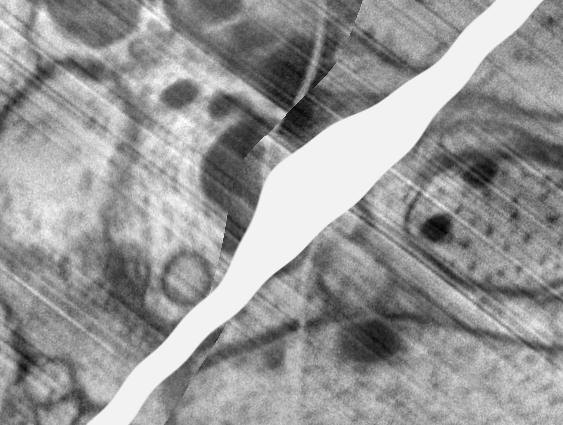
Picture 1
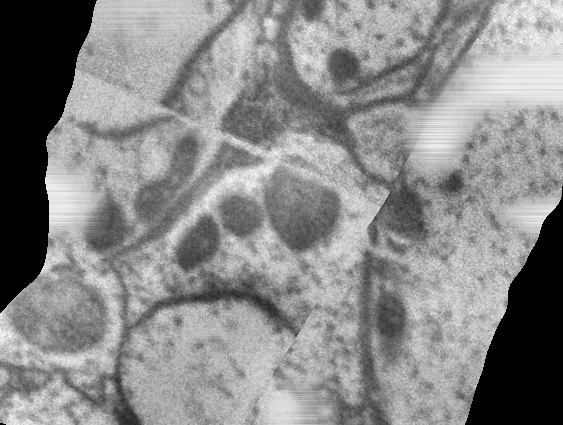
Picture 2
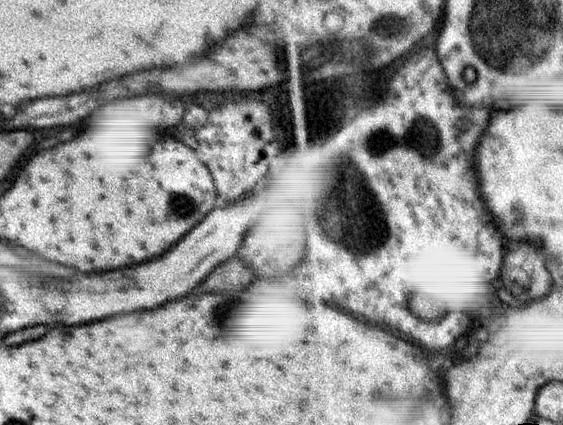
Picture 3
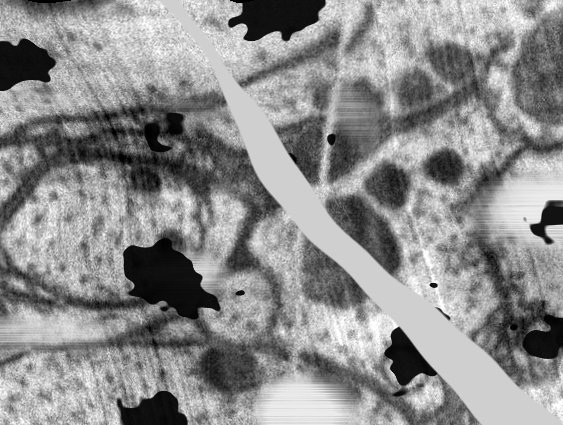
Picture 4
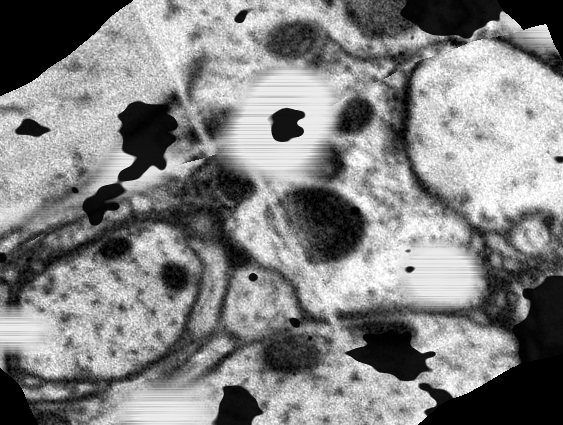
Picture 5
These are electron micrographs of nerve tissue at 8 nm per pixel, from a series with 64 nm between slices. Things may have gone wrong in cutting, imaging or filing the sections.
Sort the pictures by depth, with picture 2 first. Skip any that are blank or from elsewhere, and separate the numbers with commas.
2, 5, 4, 1, 3

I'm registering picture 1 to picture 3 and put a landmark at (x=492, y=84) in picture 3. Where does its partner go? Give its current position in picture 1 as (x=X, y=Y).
(x=114, y=56)

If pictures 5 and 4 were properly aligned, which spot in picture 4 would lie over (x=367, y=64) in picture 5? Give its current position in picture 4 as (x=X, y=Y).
(x=507, y=129)

